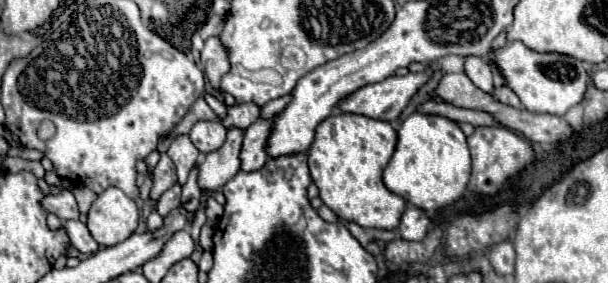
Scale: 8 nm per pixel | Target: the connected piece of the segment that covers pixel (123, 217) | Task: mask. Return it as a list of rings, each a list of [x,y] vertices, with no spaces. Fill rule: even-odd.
[[[107,188],[93,202],[87,218],[87,228],[99,246],[115,246],[137,230],[139,208],[123,190]]]

